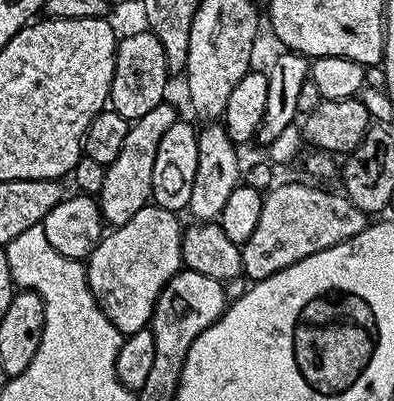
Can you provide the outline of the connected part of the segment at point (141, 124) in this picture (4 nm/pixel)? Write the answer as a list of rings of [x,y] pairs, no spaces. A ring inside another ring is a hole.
[[[162,102],[151,112],[131,123],[130,131],[125,135],[124,144],[117,158],[106,166],[103,185],[97,194],[99,211],[104,222],[111,227],[120,227],[133,217],[137,210],[148,206],[151,199],[153,163],[157,157],[157,147],[161,137],[165,135],[170,125],[178,122],[176,110],[171,105]]]

